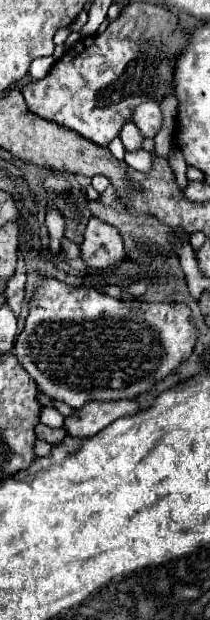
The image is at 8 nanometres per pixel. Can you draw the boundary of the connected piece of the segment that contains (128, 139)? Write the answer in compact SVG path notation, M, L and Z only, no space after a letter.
M130 121L130 123L126 123L126 125L122 127L120 139L122 139L126 151L138 151L138 149L142 149L142 143L144 143L146 137L144 137L144 135L138 131L138 127L134 127L134 123Z

